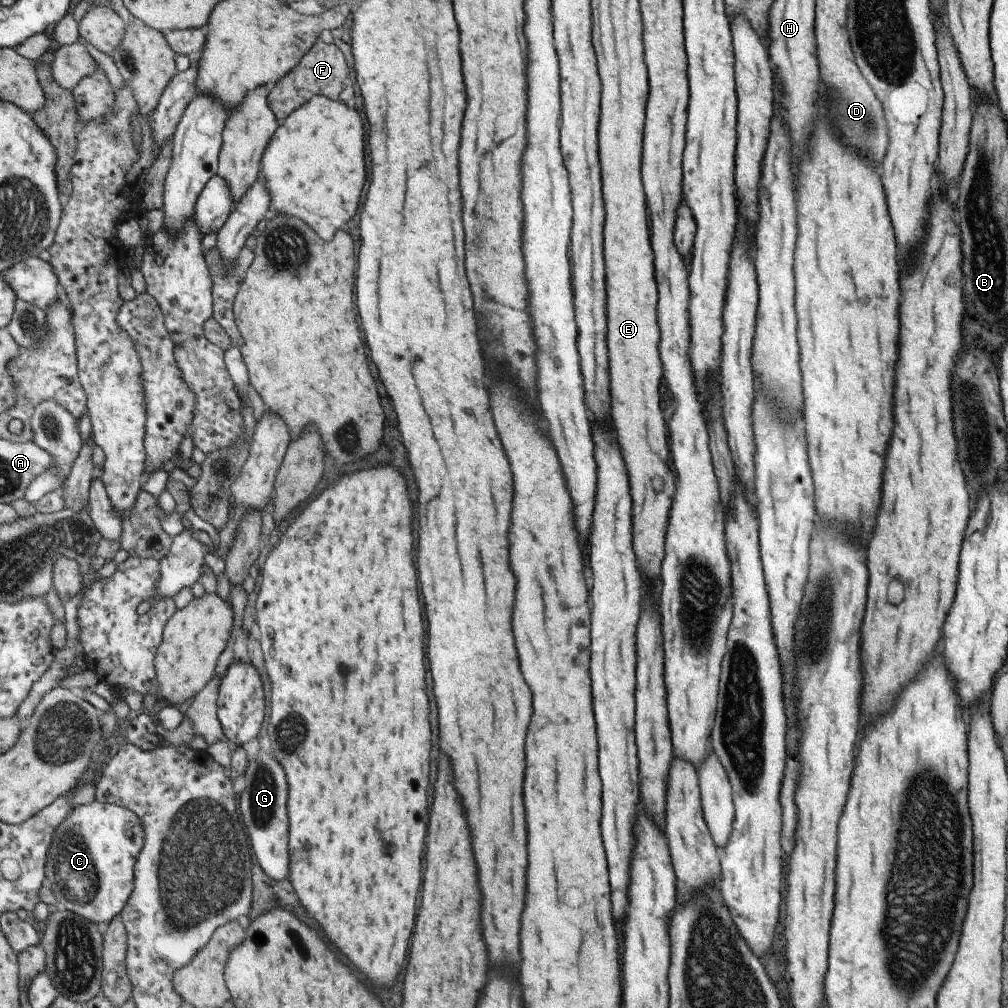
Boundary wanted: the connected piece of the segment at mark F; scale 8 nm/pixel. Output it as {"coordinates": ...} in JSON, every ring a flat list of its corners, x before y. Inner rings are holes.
{"coordinates":[[317,40,313,44,313,48,299,59,299,62,287,73,287,76,280,78,273,84,273,88,267,94,267,106,271,108,276,120,281,122,287,118,290,112,299,108,312,96,323,95,329,100,337,100,345,78,347,78,347,64,345,64,343,54,333,44,325,44,325,42]]}

